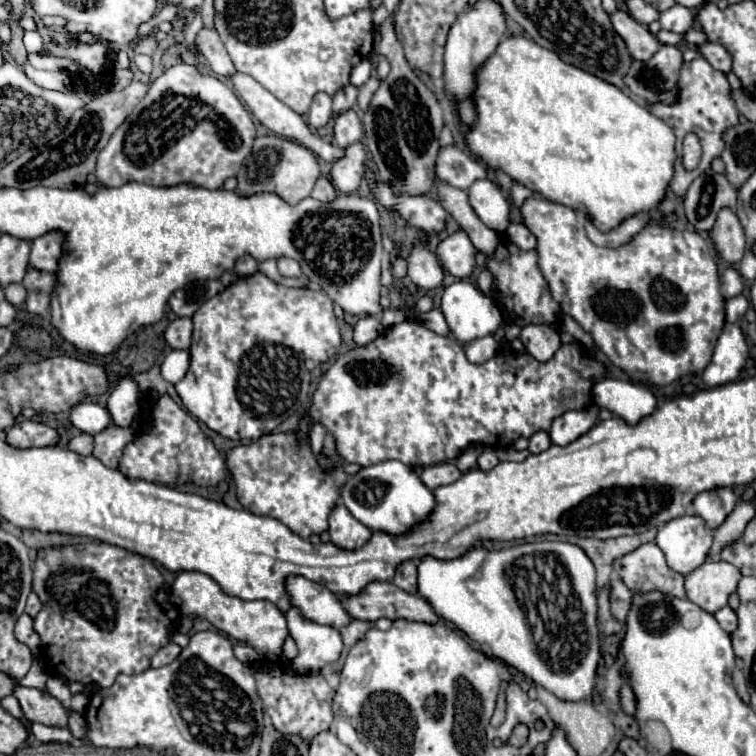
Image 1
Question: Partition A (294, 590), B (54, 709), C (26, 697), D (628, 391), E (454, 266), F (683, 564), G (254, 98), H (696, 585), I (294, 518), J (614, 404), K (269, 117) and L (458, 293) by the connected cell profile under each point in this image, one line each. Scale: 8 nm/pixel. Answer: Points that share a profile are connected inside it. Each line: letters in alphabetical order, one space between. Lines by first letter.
A
B C
D J
E
F
G K
H
I
L

